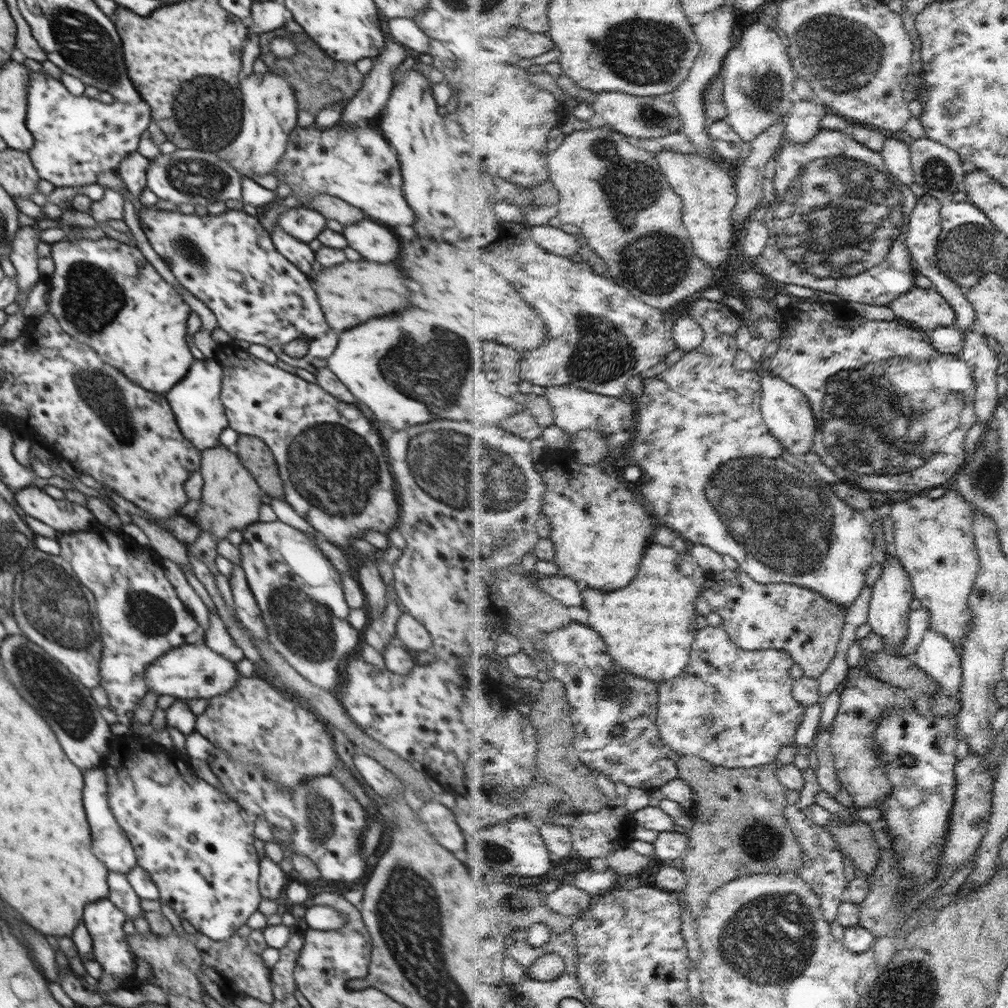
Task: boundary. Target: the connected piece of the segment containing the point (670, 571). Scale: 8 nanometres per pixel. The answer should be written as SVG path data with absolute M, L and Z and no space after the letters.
M653 542L637 580L630 584L630 588L612 594L596 588L584 588L584 607L590 612L589 624L606 640L610 656L624 668L660 684L678 678L689 667L693 655L693 646L700 631L696 600L703 597L709 578L710 574L701 568L700 562L692 553L680 554L672 546Z

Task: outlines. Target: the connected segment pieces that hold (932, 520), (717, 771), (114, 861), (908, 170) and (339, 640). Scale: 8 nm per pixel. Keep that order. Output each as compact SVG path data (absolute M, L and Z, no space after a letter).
M958 490L936 500L917 495L894 505L894 550L913 578L916 598L930 613L930 628L946 636L962 654L962 642L973 627L969 597L979 572L979 555L973 535L973 505Z
M794 744L785 746L776 761L761 767L728 768L714 764L698 755L684 756L679 762L680 776L688 781L698 793L698 806L695 810L695 827L690 832L689 850L684 856L684 869L688 875L688 884L684 892L685 902L689 904L691 914L697 922L708 906L708 900L722 886L734 879L753 875L754 873L801 872L806 866L806 854L798 841L789 817L786 814L788 805L788 787L778 779L778 766L796 764L800 748Z
M102 766L90 768L83 772L84 788L83 788L83 805L88 825L90 825L92 848L94 855L102 861L109 871L120 872L123 875L137 864L136 853L134 847L128 841L127 835L123 832L123 828L116 821L116 817L110 811L108 804L108 779L106 772Z
M889 137L882 155L886 164L889 165L890 171L900 179L902 186L905 187L914 184L913 153L911 152L911 146L908 146L902 140L898 140L898 138Z
M258 520L248 524L242 530L242 542L238 547L241 548L241 567L253 598L260 607L270 646L317 689L338 695L345 662L352 654L358 653L358 646L363 640L363 635L347 620L351 609L343 596L342 574L306 533L280 521Z

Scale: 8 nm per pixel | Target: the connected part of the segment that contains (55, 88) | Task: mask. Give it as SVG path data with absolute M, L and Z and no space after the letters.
M30 71L27 86L26 128L34 138L34 147L27 154L38 176L55 187L94 184L99 182L101 175L116 172L121 162L137 150L141 134L151 124L150 108L143 101L105 104L85 95L76 97L68 92L61 80L55 80L44 71Z

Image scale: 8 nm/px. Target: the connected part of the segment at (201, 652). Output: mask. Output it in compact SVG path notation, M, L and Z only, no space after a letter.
M185 644L173 648L150 664L144 672L149 692L153 691L159 696L170 695L187 701L191 699L210 700L214 696L228 693L236 686L236 680L240 677L236 662L212 651L205 644Z

